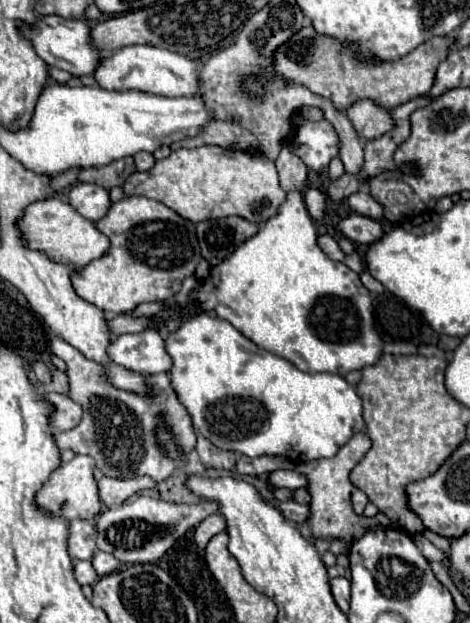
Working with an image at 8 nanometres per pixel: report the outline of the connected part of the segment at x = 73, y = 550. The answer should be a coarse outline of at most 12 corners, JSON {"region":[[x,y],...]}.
{"region":[[69,522],[67,550],[73,560],[91,560],[93,522]]}

